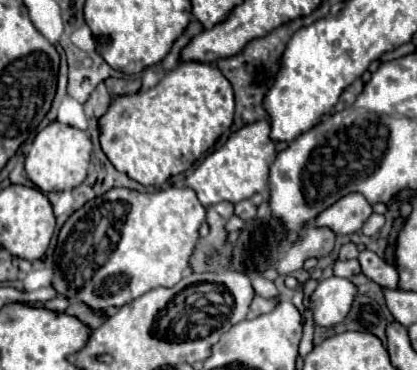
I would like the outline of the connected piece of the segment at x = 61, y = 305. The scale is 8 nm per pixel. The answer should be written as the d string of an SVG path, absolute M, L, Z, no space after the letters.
M55 297L55 299L51 299L51 301L45 301L45 303L27 303L29 307L41 307L41 309L51 309L51 311L63 311L67 305L69 305L69 301L65 299L65 297Z

